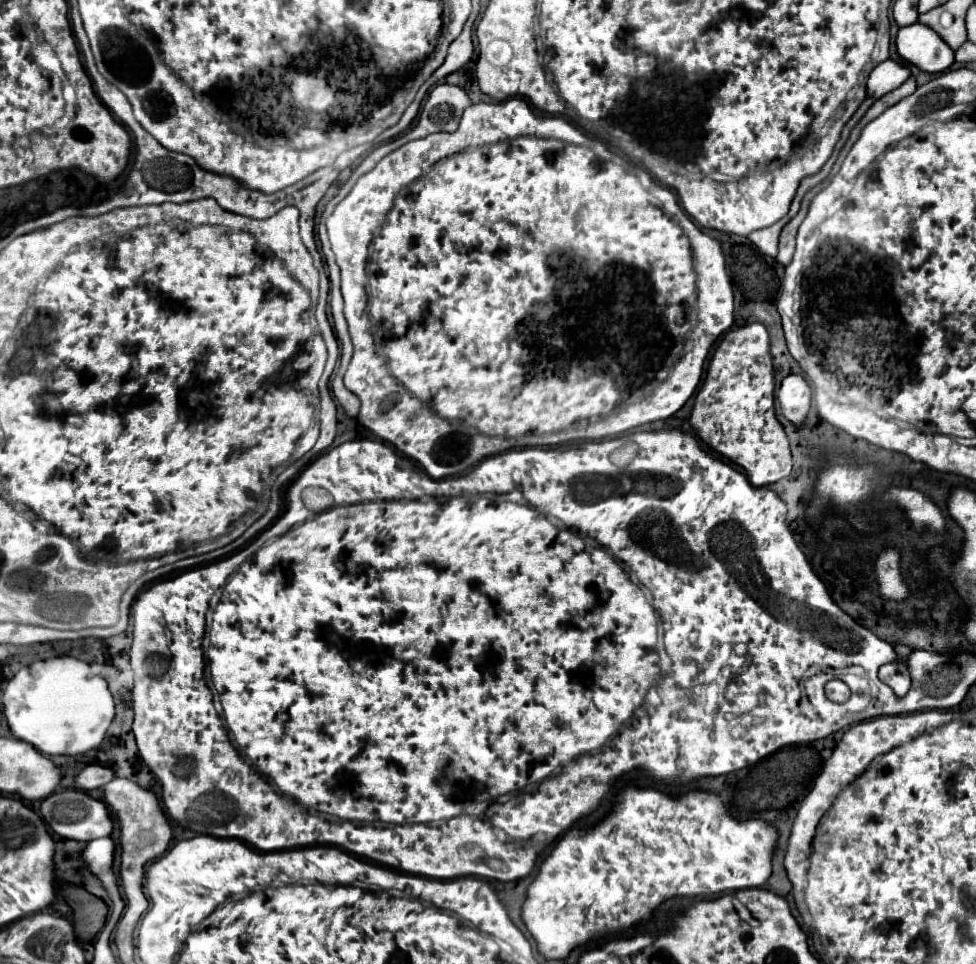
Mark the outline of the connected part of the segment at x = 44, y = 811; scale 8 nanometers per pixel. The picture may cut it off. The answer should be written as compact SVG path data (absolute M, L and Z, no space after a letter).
M68 788L68 790L58 790L58 792L50 794L40 804L40 816L54 834L58 834L60 838L66 838L66 840L88 842L92 838L110 836L110 832L112 832L112 820L110 820L108 808L104 808L104 802L90 798L86 792L80 792L80 790Z

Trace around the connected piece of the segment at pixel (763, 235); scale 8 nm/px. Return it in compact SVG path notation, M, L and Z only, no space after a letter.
M780 218L780 222L776 222L776 226L768 226L764 230L756 230L752 232L748 238L768 256L776 256L778 254L778 236L780 236L780 230L784 228L784 224L788 222L788 218Z

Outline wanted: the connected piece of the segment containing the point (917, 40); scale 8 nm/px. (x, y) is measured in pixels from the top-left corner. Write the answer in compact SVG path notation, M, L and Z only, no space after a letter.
M918 22L900 28L896 48L902 60L928 74L946 72L954 64L954 52L940 42L934 30L928 30L928 26L918 26Z

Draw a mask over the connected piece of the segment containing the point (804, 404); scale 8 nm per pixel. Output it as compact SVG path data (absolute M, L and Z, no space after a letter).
M790 374L782 380L778 390L778 402L784 416L796 426L802 426L802 422L806 420L810 400L812 400L812 390L802 376Z

